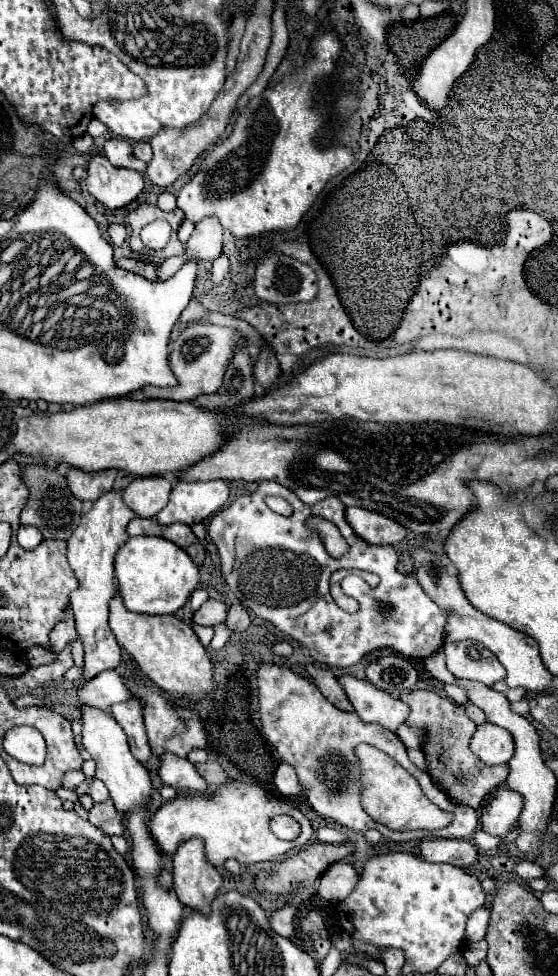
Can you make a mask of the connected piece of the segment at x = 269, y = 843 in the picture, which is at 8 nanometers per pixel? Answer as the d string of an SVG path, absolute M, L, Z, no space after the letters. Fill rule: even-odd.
M230 780L226 786L222 786L212 798L208 796L192 796L192 798L174 798L162 804L158 812L150 816L150 836L156 842L156 846L162 850L162 856L172 860L174 852L188 842L190 838L200 838L204 842L204 854L210 860L212 866L222 868L224 860L236 858L242 864L256 864L264 860L280 860L288 850L304 846L312 836L312 826L308 818L296 810L294 806L286 804L280 798L270 796L264 788L246 784L240 780ZM274 816L292 816L298 820L302 832L294 840L280 840L270 830L270 820Z

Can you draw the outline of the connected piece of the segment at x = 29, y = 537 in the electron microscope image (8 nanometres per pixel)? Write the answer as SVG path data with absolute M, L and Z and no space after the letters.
M20 526L18 530L18 542L22 548L32 550L42 542L42 532L36 526Z

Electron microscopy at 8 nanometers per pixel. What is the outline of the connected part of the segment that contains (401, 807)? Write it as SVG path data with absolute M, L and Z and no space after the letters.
M356 746L356 758L360 762L360 782L362 782L362 806L380 824L392 830L436 830L444 828L453 820L453 814L434 806L416 780L390 756L374 746Z

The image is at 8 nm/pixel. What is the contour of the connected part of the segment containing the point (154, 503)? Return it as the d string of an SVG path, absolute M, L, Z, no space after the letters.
M146 476L132 480L124 492L122 500L142 518L154 518L164 504L168 504L172 484L160 476Z

